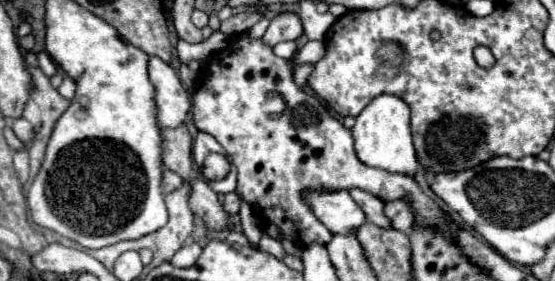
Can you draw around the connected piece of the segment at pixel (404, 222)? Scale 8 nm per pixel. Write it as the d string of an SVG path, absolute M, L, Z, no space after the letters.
M409 200L387 202L387 204L385 204L385 214L387 214L387 218L393 222L393 228L395 228L395 230L401 230L401 232L405 232L405 234L411 230L411 224L413 224L413 220L415 220Z

